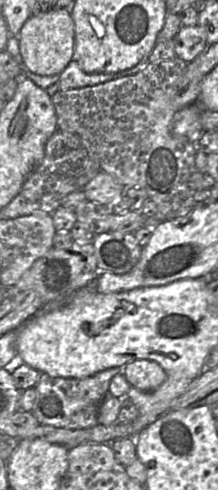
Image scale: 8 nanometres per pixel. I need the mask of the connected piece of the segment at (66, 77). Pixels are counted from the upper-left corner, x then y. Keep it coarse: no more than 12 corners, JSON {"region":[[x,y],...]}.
{"region":[[147,56],[116,73],[87,73],[76,59],[61,72],[59,90],[94,86],[131,76],[150,62]]}

